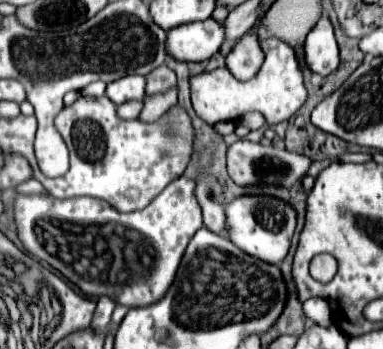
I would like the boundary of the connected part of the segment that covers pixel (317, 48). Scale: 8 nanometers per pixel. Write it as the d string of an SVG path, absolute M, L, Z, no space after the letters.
M321 16L305 40L305 62L307 68L319 76L327 76L339 66L339 48L327 16Z

